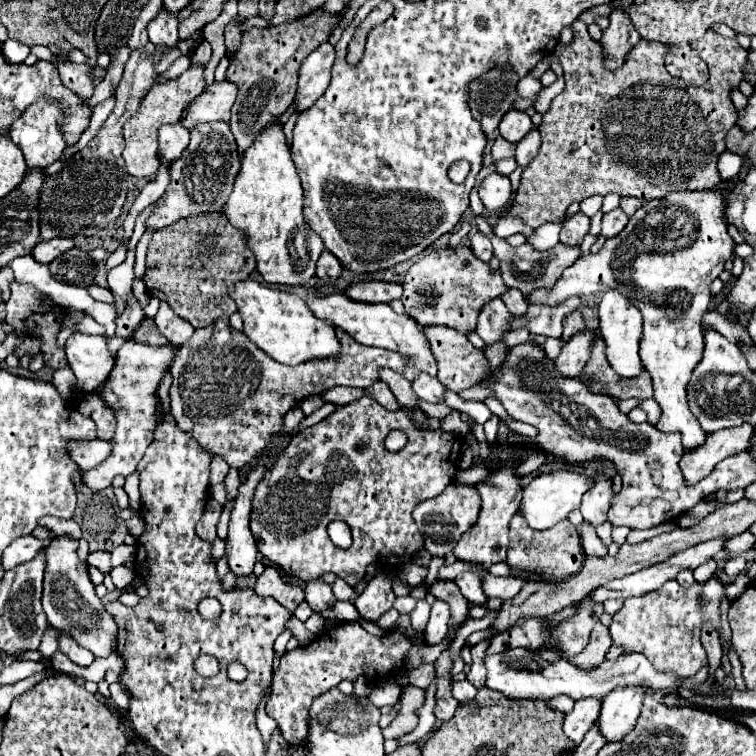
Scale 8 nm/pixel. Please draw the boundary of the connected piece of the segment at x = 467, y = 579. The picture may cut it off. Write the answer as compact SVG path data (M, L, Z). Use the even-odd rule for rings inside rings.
M463 572L455 578L455 584L459 586L461 594L467 598L467 602L477 604L477 606L485 606L487 604L487 596L483 592L483 578L473 574L473 572Z

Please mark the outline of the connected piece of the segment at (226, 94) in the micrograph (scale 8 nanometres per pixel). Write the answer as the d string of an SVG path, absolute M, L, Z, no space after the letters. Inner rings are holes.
M213 82L205 88L201 96L197 96L182 113L181 124L188 130L201 123L221 120L229 122L231 106L237 98L237 86L233 82Z

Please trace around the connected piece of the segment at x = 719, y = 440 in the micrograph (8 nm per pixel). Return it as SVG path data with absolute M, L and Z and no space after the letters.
M749 424L719 430L713 432L709 440L705 440L701 448L697 448L697 452L687 452L679 462L681 474L685 478L685 486L697 484L705 476L709 476L721 460L735 456L737 452L743 452L749 444L751 434L753 434L753 426Z

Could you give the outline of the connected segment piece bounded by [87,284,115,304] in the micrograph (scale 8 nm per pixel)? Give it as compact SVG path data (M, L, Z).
M97 284L89 286L87 290L89 290L89 294L91 294L95 300L99 300L99 302L107 302L107 304L113 304L113 302L115 302L113 294L111 294L109 290L105 290L105 288L101 288L101 286L97 286Z

